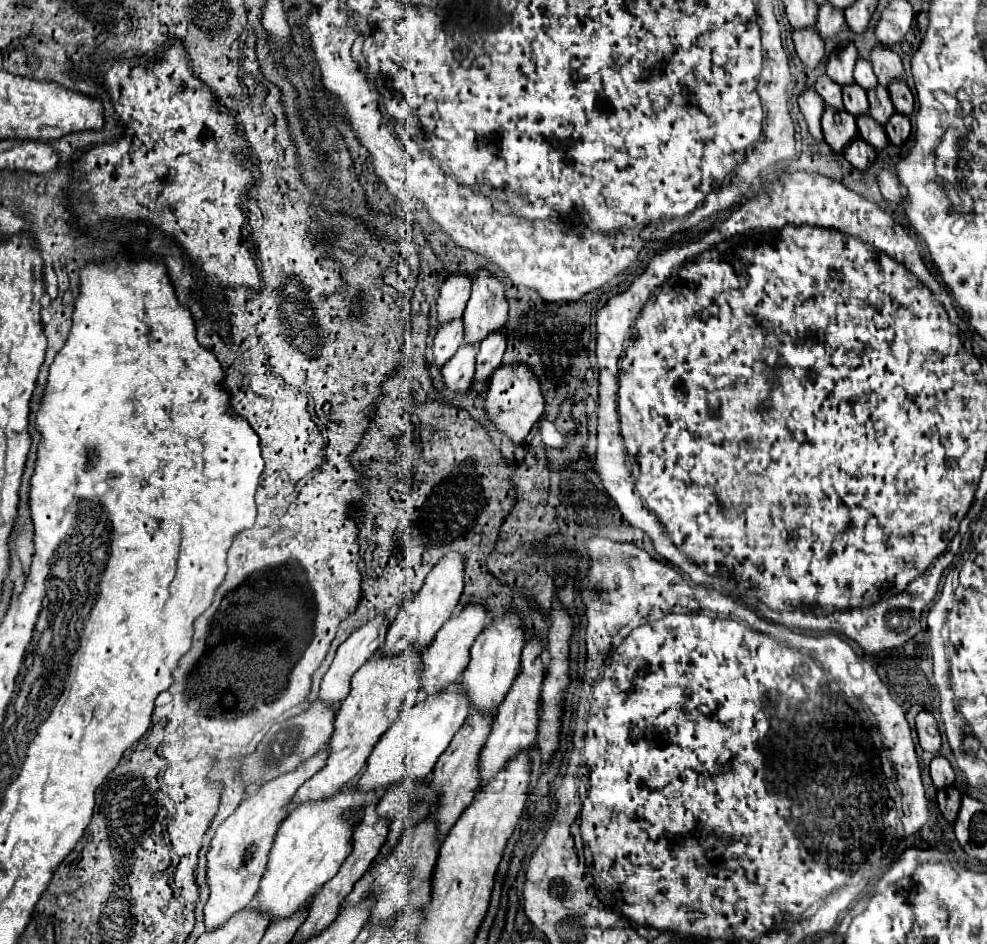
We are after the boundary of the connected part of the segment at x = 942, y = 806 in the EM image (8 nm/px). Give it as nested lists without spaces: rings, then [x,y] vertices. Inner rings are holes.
[[[949,788],[949,790],[939,790],[937,792],[937,804],[939,804],[939,810],[941,814],[945,816],[945,820],[949,824],[955,822],[957,814],[959,814],[959,806],[961,806],[961,794],[957,788]]]

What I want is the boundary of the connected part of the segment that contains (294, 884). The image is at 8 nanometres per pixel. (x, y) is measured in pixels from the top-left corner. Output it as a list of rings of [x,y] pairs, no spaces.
[[[349,786],[325,802],[307,802],[305,806],[299,806],[293,816],[279,826],[269,852],[267,870],[259,882],[255,910],[267,914],[273,922],[289,918],[305,908],[313,894],[337,874],[345,854],[349,854],[349,838],[353,832],[349,822],[343,820],[343,812],[351,806],[369,806],[377,802],[375,794],[361,794]]]

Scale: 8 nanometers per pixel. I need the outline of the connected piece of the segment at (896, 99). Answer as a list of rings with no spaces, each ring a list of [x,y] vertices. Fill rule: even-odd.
[[[905,80],[895,82],[893,86],[889,86],[889,94],[891,94],[891,100],[893,100],[895,112],[899,112],[903,116],[911,116],[911,112],[913,112],[913,94],[907,88]]]

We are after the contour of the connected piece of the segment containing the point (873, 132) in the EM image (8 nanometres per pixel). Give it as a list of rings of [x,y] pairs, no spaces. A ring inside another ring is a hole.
[[[857,118],[857,128],[861,138],[871,144],[875,150],[883,150],[889,146],[889,138],[885,134],[885,130],[881,126],[877,126],[877,122],[873,122],[873,118]]]

